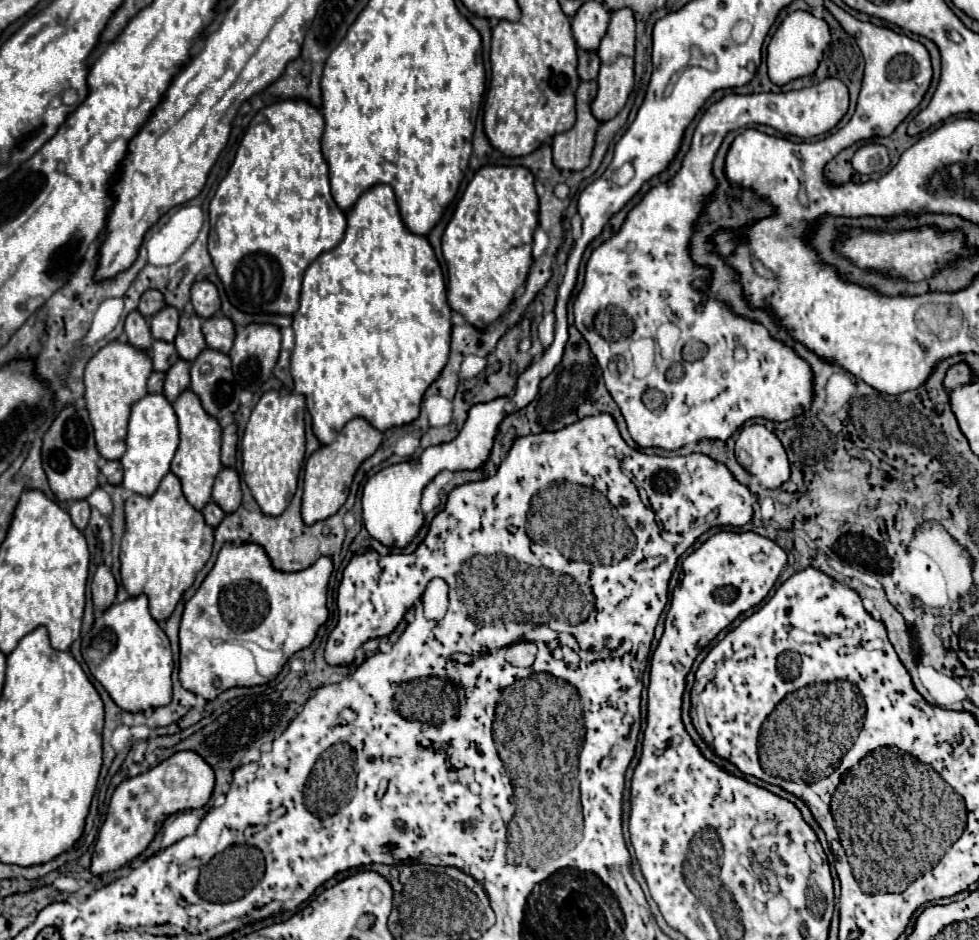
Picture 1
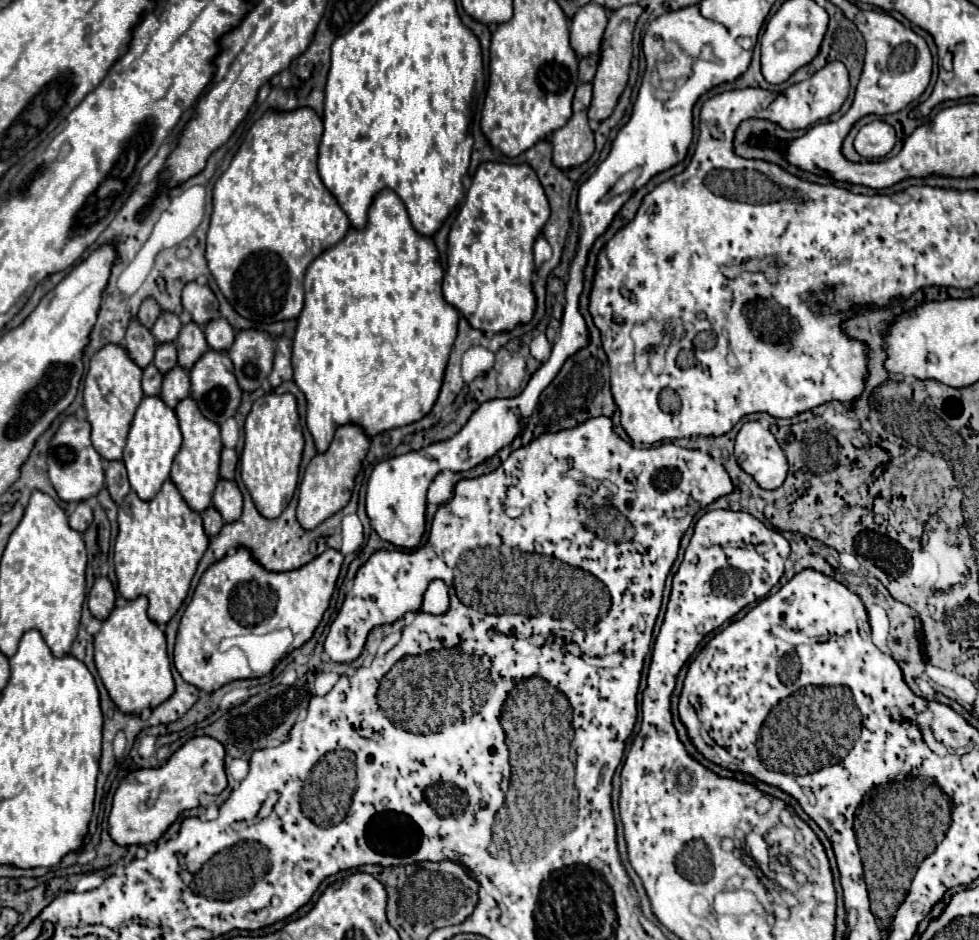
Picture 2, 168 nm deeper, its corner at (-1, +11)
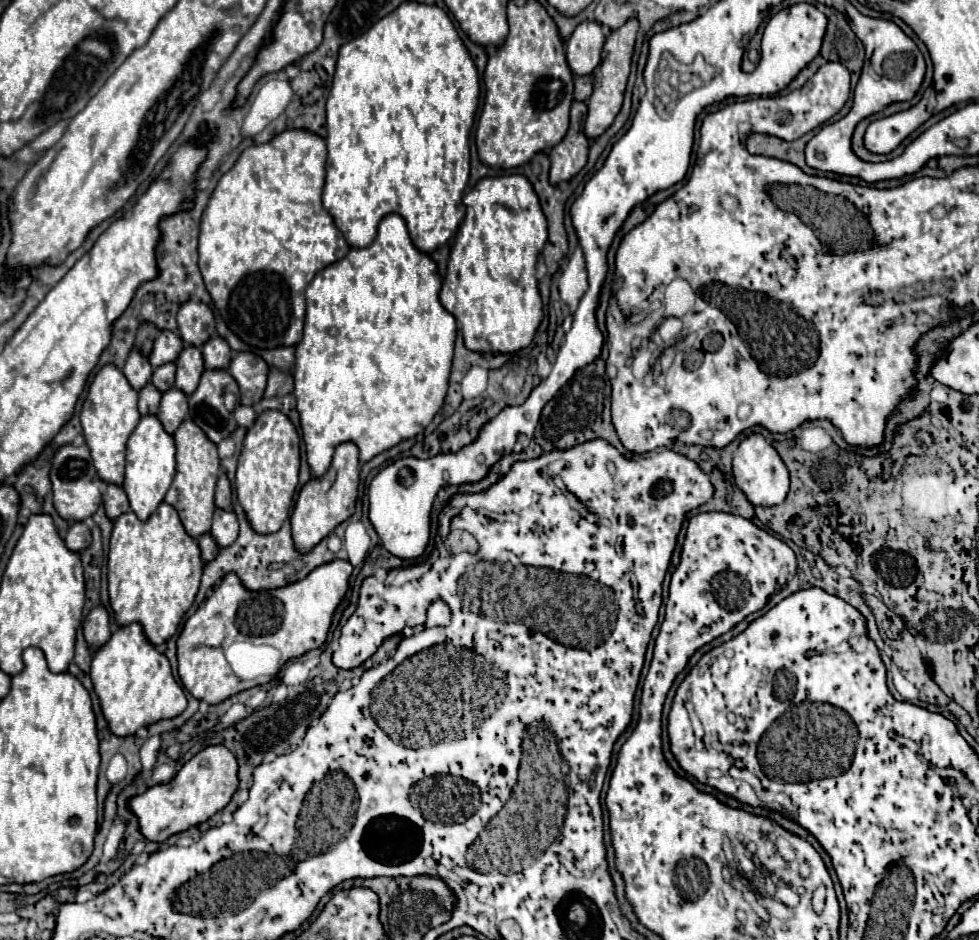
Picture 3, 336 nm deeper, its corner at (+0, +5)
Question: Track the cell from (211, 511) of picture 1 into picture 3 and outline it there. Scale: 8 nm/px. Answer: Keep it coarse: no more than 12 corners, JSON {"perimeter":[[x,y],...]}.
{"perimeter":[[211,534],[199,538],[201,558],[205,562],[213,560],[219,546]]}

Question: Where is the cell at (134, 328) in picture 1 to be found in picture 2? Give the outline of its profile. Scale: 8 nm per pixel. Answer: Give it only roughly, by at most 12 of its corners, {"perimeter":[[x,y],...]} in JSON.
{"perimeter":[[132,320],[124,348],[140,368],[154,360],[156,340]]}

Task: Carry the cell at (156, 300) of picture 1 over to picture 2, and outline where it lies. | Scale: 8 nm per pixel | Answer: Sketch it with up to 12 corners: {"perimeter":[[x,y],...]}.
{"perimeter":[[148,298],[140,306],[138,322],[150,330],[160,316],[156,300]]}

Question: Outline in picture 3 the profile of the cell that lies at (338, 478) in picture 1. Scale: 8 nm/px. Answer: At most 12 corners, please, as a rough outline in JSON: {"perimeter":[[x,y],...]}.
{"perimeter":[[335,448],[291,514],[297,550],[317,546],[355,512],[359,448]]}

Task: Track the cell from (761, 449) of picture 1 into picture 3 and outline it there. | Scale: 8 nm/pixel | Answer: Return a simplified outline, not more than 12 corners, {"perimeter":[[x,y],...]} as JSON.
{"perimeter":[[761,434],[733,456],[735,484],[755,506],[781,504],[789,472]]}

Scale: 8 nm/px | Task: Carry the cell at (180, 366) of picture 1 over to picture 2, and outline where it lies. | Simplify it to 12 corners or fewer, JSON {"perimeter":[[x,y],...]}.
{"perimeter":[[180,366],[164,376],[160,398],[176,408],[190,396],[188,372]]}

